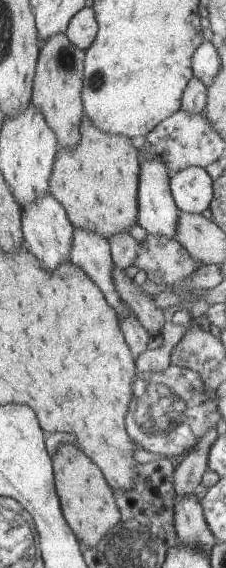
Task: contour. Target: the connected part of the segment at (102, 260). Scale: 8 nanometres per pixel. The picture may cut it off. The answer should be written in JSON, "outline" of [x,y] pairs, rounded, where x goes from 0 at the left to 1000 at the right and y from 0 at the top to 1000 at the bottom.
{"outline":[[[336,401],[323,424],[319,460],[358,468],[469,519],[482,537],[513,544],[527,558],[584,553],[566,537],[535,526],[509,505],[513,489],[504,460],[478,445],[487,424],[456,410],[412,403]]]}

